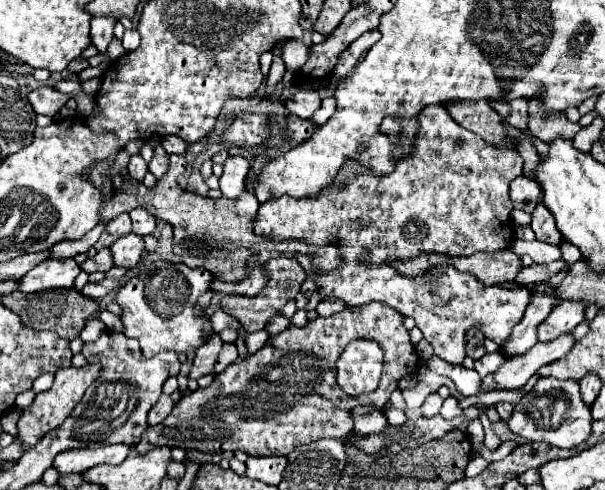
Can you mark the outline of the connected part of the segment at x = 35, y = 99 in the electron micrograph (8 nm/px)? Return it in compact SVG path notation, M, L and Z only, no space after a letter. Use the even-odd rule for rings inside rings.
M40 87L28 93L28 101L32 105L32 109L40 115L48 115L54 117L62 107L66 105L70 97L52 87Z

